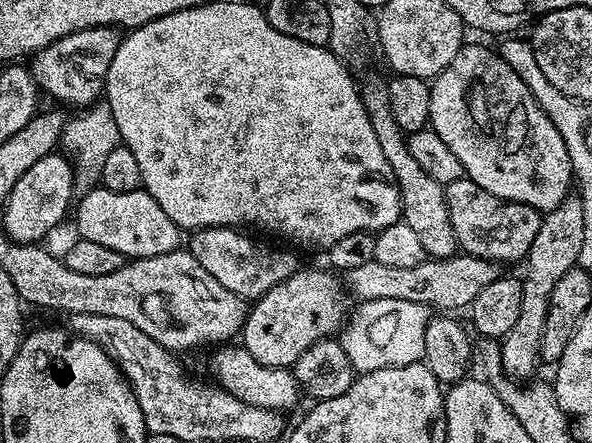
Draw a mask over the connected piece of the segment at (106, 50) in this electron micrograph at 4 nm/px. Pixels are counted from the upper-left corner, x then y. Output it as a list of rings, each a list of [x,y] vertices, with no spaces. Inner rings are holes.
[[[109,25],[92,27],[91,29],[78,29],[72,35],[64,35],[56,39],[48,47],[44,47],[38,53],[33,54],[32,72],[34,80],[38,82],[39,90],[50,97],[55,97],[58,101],[63,101],[66,105],[82,105],[78,107],[89,107],[103,96],[106,87],[106,76],[108,67],[112,67],[112,59],[116,56],[120,33],[117,28]]]

